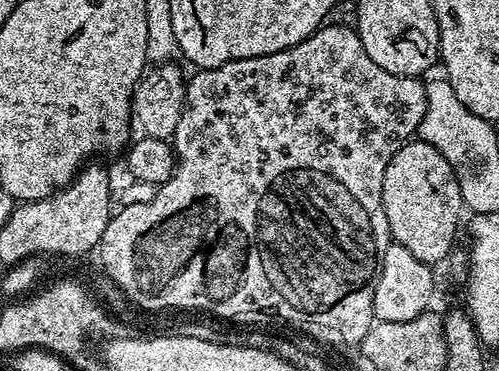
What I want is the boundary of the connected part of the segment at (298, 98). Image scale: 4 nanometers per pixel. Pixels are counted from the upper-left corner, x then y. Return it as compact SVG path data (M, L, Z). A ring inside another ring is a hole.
M324 24L316 29L311 36L306 37L304 41L289 47L285 51L277 51L276 53L261 55L253 59L237 59L236 61L225 63L221 67L192 72L192 77L190 75L185 85L186 105L180 113L173 136L173 148L175 150L175 170L173 175L164 185L156 188L153 199L149 203L134 203L133 206L123 205L120 208L120 213L118 210L112 216L111 222L105 227L105 235L101 235L97 246L99 261L103 264L104 271L107 272L107 281L116 287L132 306L140 305L143 309L200 309L203 313L216 313L219 317L239 317L242 313L276 313L281 320L292 321L295 324L292 326L296 330L306 333L324 347L330 347L330 345L351 345L351 347L355 347L365 339L365 335L371 330L375 321L373 291L375 290L375 281L379 277L381 247L392 244L389 223L385 219L385 207L381 203L381 183L385 179L385 167L389 163L389 159L393 159L395 152L416 136L427 106L427 86L418 77L398 77L389 71L385 71L385 67L377 67L377 63L373 63L373 59L369 59L369 54L365 52L365 47L361 47L359 34L350 24L348 24L349 26L331 24Z

